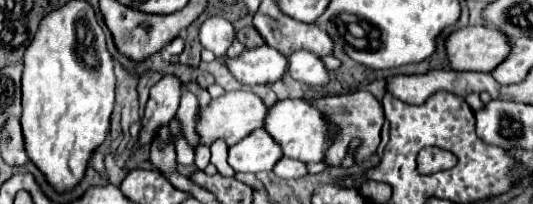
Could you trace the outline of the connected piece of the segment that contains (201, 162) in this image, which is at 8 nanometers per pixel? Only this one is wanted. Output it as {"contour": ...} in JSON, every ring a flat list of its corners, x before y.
{"contour":[[196,146,194,148,194,154,196,154,196,160,194,160,194,164,196,164,196,168,200,168,200,170,204,170,206,166,208,166,208,162,210,162,210,148,208,146]]}

